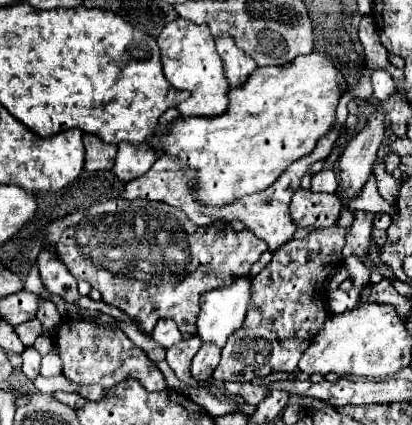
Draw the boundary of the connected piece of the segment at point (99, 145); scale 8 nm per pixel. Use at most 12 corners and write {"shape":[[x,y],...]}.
{"shape":[[86,133],[84,169],[112,169],[118,147]]}

